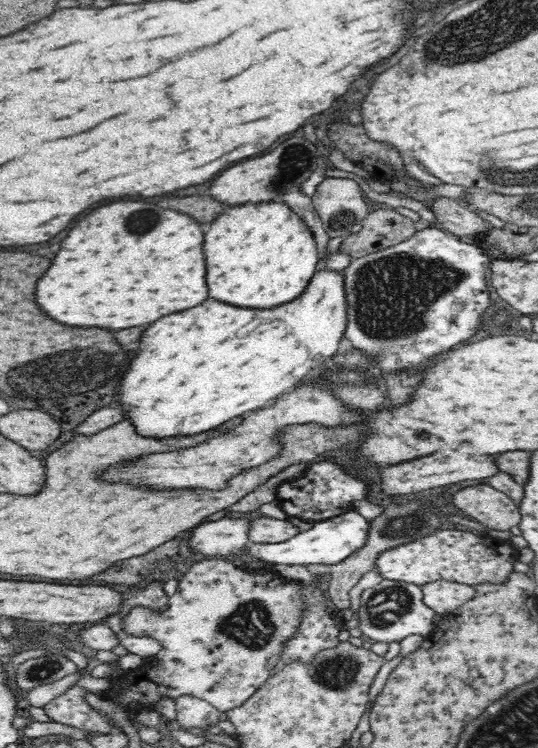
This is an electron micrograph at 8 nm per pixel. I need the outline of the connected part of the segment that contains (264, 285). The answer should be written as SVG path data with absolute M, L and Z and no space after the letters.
M274 201L224 210L206 232L204 256L210 296L246 308L274 308L298 298L319 260L313 232L304 219Z

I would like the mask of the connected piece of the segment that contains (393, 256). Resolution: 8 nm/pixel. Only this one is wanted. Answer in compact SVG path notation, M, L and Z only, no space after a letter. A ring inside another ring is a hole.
M430 225L416 231L412 237L390 248L382 249L362 258L352 258L342 271L344 291L346 291L347 327L344 336L358 348L372 356L380 370L384 370L388 396L394 406L410 402L420 374L430 366L436 354L450 350L454 344L464 342L484 328L484 312L496 304L492 303L486 286L486 270L492 259L486 249L460 240L449 230ZM396 370L412 370L412 376L396 374Z

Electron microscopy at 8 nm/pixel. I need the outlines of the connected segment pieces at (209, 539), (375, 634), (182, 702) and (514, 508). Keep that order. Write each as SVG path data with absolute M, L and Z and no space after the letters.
M228 515L213 522L206 521L190 534L191 551L213 558L226 558L234 566L242 566L242 552L251 543L248 538L250 518L247 515Z
M382 580L361 593L357 610L359 629L375 642L400 642L410 635L428 637L435 626L436 612L423 603L422 588L408 582Z
M184 694L175 699L176 720L183 728L194 732L208 731L208 726L218 724L220 711L196 696Z
M486 482L454 492L452 504L488 530L510 531L520 524L519 505Z

